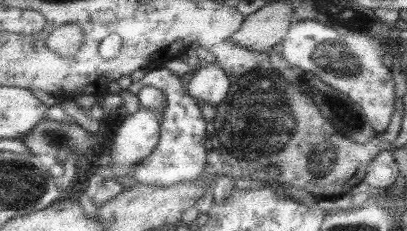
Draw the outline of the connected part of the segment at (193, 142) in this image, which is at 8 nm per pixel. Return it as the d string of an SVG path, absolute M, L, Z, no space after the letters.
M165 67L146 71L140 80L130 83L126 89L136 95L143 85L161 90L163 111L159 122L157 144L149 156L130 172L130 178L137 184L149 186L173 186L197 182L202 177L206 165L208 150L205 150L203 143L209 131L208 124L203 120L199 106L197 106L197 100L183 88L180 77Z

